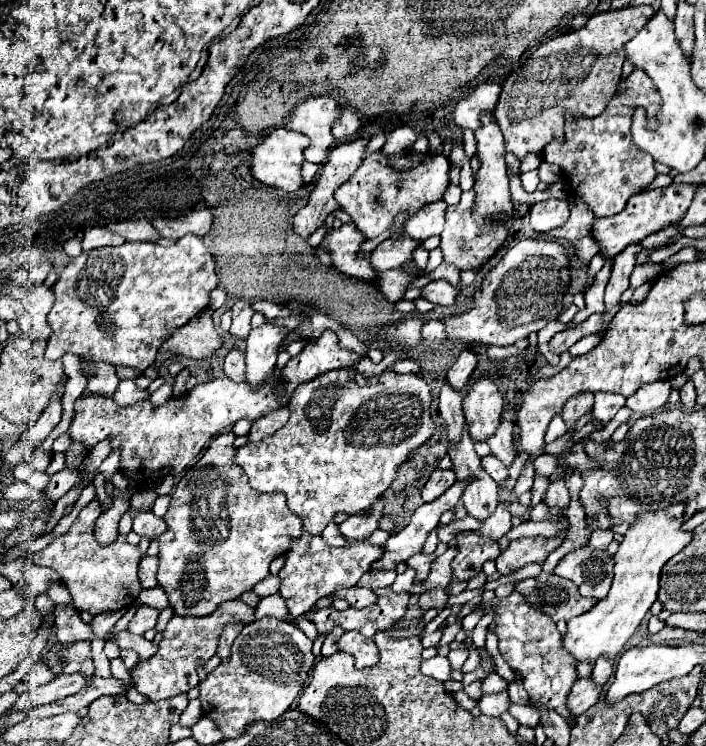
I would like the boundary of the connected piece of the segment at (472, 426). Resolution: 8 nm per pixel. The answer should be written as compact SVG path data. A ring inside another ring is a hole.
M488 378L478 380L462 402L462 412L474 442L486 442L502 422L502 394Z

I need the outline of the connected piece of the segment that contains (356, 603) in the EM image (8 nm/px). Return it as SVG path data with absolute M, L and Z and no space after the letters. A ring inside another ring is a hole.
M356 586L335 591L330 596L333 600L345 599L350 606L358 609L372 605L377 600L372 590L367 588L356 588Z

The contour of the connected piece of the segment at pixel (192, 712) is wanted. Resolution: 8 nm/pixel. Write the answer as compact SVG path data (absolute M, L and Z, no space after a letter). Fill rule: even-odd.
M190 700L188 708L186 708L186 710L182 712L182 716L180 716L180 724L192 728L200 718L202 718L202 706L200 706L200 700Z

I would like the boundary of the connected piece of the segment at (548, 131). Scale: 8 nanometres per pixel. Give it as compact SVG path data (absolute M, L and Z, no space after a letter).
M628 6L618 12L602 12L588 18L586 26L542 44L518 70L514 70L502 86L498 102L498 126L504 132L506 150L522 160L528 152L540 154L544 146L556 138L564 138L564 114L598 116L616 94L624 44L630 42L652 18L654 6Z

